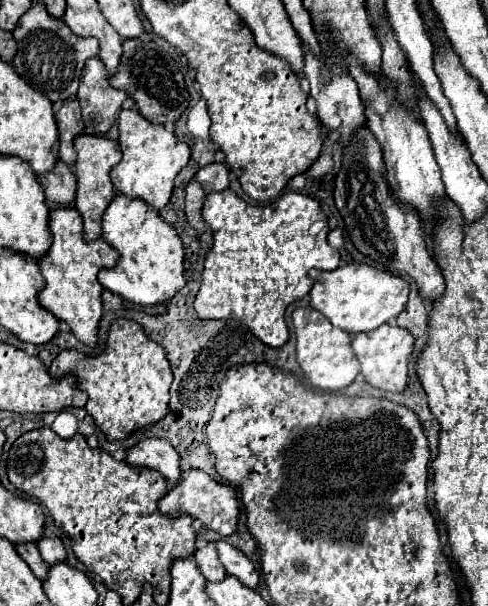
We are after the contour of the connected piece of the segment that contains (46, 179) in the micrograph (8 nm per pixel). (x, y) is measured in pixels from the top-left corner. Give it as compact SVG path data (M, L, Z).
M59 160L51 172L39 174L37 180L47 196L49 208L55 210L63 206L73 206L73 194L77 190L77 182L69 166L65 166L65 162Z

